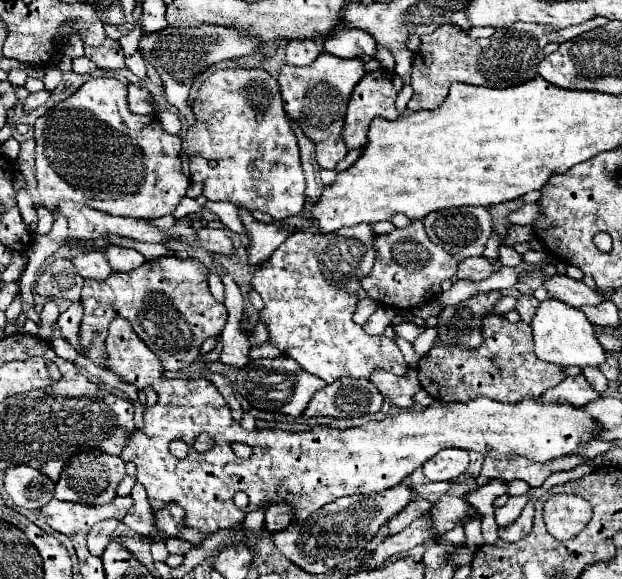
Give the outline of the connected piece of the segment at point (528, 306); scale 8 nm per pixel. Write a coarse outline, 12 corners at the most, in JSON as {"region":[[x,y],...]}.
{"region":[[533,296],[517,300],[521,322],[531,324],[537,312],[539,300]]}

